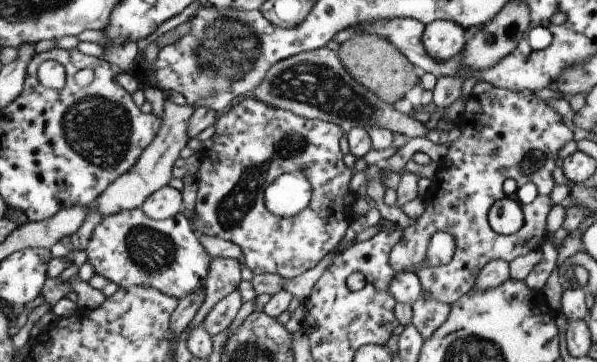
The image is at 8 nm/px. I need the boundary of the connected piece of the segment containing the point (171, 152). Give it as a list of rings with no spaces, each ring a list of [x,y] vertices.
[[[165,97],[163,110],[159,116],[160,127],[153,140],[139,155],[135,164],[127,172],[115,178],[89,207],[97,208],[103,217],[122,210],[131,210],[140,207],[152,192],[167,185],[167,182],[172,178],[170,172],[174,160],[178,157],[179,150],[183,150],[183,147],[189,140],[186,130],[188,128],[189,117],[193,111],[194,108],[191,105],[177,105]]]

